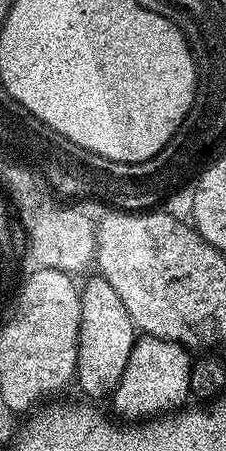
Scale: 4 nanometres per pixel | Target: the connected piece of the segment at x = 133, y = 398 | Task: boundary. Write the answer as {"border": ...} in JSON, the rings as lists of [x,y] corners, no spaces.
{"border":[[[139,337],[128,356],[128,368],[124,368],[124,376],[120,376],[120,384],[112,395],[114,410],[119,414],[117,417],[127,423],[137,424],[143,420],[154,420],[159,416],[169,415],[185,407],[186,398],[191,397],[191,365],[192,354],[187,347],[170,340]]]}

